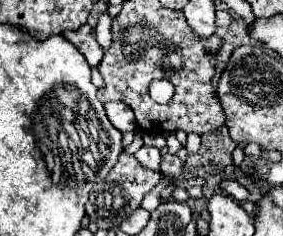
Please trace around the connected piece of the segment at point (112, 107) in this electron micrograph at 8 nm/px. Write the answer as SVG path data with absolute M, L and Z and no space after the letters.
M106 102L104 108L106 108L108 120L112 122L114 128L118 128L120 132L132 132L132 130L136 130L134 112L124 102Z

